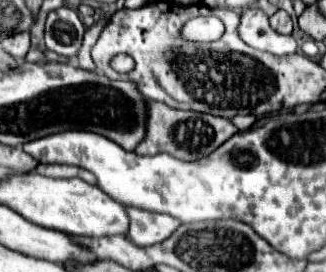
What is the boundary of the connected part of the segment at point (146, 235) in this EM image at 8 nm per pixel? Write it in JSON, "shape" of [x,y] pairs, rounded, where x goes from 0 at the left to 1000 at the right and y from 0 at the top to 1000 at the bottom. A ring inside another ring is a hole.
{"shape":[[[390,761],[390,783],[402,790],[402,849],[390,871],[420,908],[457,908],[475,893],[506,886],[555,820],[543,805],[525,805],[500,783],[463,783],[463,776],[426,776],[414,761]]]}

